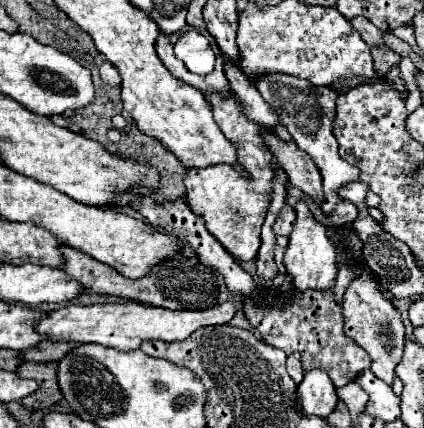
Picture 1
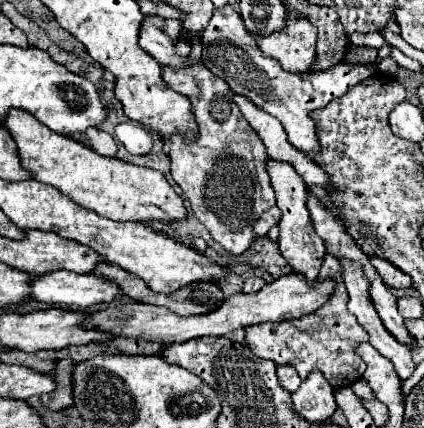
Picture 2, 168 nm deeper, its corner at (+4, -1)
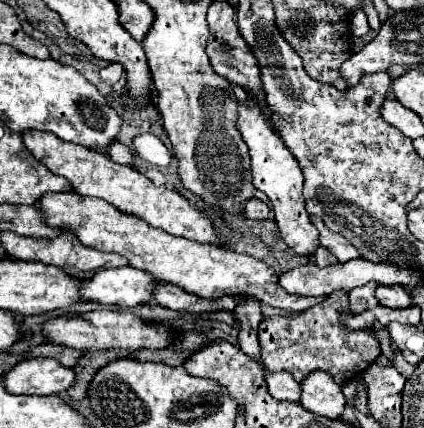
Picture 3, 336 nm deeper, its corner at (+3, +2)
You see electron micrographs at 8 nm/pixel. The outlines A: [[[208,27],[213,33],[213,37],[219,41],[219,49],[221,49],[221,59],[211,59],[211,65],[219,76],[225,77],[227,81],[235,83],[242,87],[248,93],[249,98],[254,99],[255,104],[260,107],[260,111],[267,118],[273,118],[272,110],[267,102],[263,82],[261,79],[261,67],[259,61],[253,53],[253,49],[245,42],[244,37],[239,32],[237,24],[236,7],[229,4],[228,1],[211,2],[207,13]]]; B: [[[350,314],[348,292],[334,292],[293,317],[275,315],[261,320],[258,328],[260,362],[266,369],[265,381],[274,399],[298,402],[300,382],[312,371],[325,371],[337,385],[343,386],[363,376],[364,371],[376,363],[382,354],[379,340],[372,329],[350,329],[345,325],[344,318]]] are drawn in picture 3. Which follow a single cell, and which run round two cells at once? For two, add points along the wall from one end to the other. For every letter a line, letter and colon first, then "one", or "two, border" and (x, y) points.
A: one
B: two, border (266, 372), (286, 370), (299, 382)

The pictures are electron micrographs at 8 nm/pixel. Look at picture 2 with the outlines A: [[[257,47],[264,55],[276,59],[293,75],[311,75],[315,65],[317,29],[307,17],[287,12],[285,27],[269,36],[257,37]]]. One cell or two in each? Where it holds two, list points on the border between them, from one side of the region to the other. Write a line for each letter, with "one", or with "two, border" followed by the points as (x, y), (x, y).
A: one

